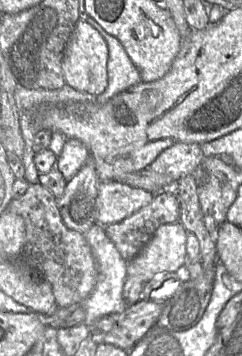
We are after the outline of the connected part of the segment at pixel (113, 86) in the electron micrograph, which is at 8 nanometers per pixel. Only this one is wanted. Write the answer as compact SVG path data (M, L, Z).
M87 16L87 18L86 22L99 32L108 47L108 85L102 94L95 97L98 103L105 103L120 92L138 84L141 81L141 77L138 69L132 63L121 43L108 34L90 16Z

